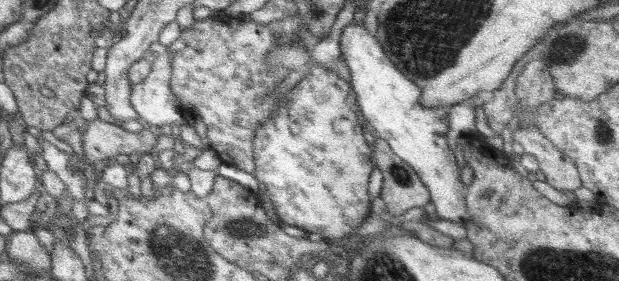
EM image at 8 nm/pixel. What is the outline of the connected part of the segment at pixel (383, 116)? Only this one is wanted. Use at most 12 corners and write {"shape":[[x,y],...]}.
{"shape":[[363,24],[341,55],[360,112],[408,163],[436,214],[469,220],[449,107],[421,90]]}

